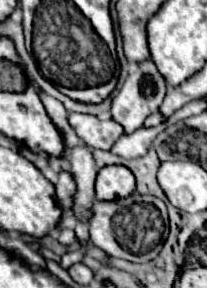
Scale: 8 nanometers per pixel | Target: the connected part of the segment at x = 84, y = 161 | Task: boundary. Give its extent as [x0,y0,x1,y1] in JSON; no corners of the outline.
[70,146,98,222]

